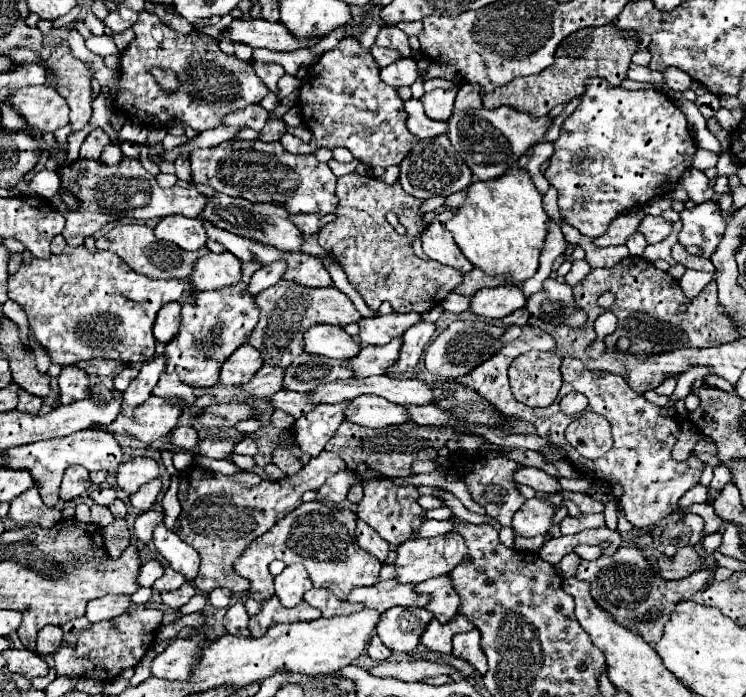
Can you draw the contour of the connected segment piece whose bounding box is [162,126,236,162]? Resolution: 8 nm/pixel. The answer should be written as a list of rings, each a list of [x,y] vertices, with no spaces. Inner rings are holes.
[[[218,126],[218,128],[212,128],[212,130],[206,130],[206,132],[198,134],[198,138],[190,140],[190,142],[184,144],[184,146],[174,148],[172,154],[170,154],[170,152],[164,152],[162,156],[164,156],[164,160],[174,162],[174,158],[178,156],[178,152],[192,152],[194,148],[210,148],[210,146],[218,146],[218,144],[222,144],[224,140],[230,140],[230,138],[234,138],[234,136],[236,136],[236,132],[228,132],[228,128],[220,128],[220,126]]]

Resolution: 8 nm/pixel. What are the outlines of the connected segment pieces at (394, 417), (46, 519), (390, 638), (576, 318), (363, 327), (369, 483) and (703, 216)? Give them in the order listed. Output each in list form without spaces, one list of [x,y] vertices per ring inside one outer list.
[[[372,394],[350,400],[344,408],[344,418],[366,428],[386,428],[392,424],[404,424],[408,420],[408,416],[404,416],[402,406],[396,406]]]
[[[28,488],[20,496],[16,496],[10,502],[10,512],[8,516],[18,524],[18,526],[30,526],[38,524],[42,528],[52,528],[56,522],[60,522],[60,510],[58,508],[48,508],[40,500],[38,488]]]
[[[390,608],[380,616],[376,634],[384,646],[396,652],[412,652],[432,614],[426,608]]]
[[[552,278],[544,280],[540,292],[528,296],[526,310],[530,312],[530,316],[552,324],[580,326],[586,320],[584,312],[580,312],[576,308],[576,302],[572,300],[572,288]]]
[[[418,313],[382,314],[376,318],[362,318],[360,326],[360,344],[388,344],[388,340],[400,336],[420,320]]]
[[[366,480],[364,486],[364,498],[358,504],[356,516],[358,520],[366,522],[370,528],[374,528],[390,546],[400,546],[404,540],[414,538],[414,530],[422,524],[420,514],[424,514],[418,500],[418,490],[414,486],[394,486],[390,480]]]
[[[704,202],[690,210],[686,208],[680,212],[680,220],[682,220],[682,230],[680,230],[678,242],[682,246],[696,244],[704,250],[702,256],[710,258],[726,228],[726,220],[722,218],[718,204]]]

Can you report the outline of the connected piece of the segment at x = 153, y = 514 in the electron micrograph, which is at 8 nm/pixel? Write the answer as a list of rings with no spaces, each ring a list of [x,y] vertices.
[[[148,510],[144,514],[140,514],[134,522],[134,536],[136,540],[140,542],[150,542],[150,536],[152,536],[152,528],[156,524],[160,524],[160,520],[164,518],[162,512],[156,512],[156,510]]]

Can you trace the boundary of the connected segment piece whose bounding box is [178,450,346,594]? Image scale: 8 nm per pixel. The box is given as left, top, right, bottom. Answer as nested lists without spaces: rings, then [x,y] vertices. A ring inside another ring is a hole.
[[[326,450],[316,458],[310,458],[310,462],[304,464],[298,474],[292,474],[280,482],[264,480],[250,472],[242,472],[236,476],[218,476],[196,464],[182,470],[178,474],[178,498],[182,506],[190,506],[190,516],[180,516],[180,538],[188,540],[190,546],[200,554],[198,590],[210,594],[214,588],[224,586],[234,594],[246,592],[248,580],[240,580],[240,576],[232,572],[234,560],[250,546],[252,540],[268,532],[280,518],[298,508],[306,490],[318,490],[328,476],[340,470],[346,470],[344,460]]]

